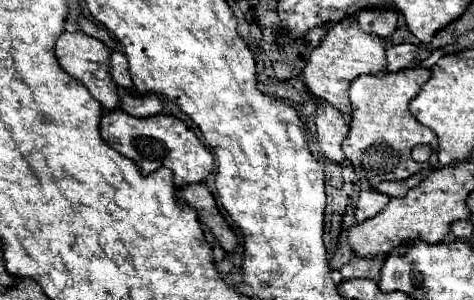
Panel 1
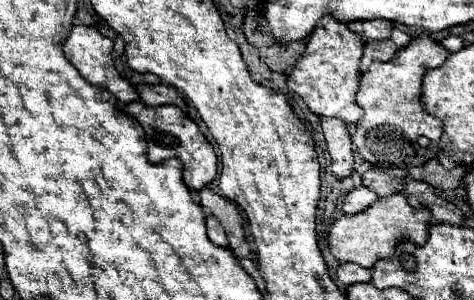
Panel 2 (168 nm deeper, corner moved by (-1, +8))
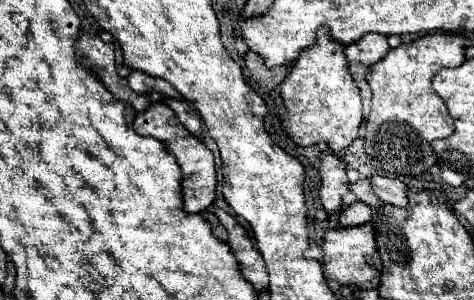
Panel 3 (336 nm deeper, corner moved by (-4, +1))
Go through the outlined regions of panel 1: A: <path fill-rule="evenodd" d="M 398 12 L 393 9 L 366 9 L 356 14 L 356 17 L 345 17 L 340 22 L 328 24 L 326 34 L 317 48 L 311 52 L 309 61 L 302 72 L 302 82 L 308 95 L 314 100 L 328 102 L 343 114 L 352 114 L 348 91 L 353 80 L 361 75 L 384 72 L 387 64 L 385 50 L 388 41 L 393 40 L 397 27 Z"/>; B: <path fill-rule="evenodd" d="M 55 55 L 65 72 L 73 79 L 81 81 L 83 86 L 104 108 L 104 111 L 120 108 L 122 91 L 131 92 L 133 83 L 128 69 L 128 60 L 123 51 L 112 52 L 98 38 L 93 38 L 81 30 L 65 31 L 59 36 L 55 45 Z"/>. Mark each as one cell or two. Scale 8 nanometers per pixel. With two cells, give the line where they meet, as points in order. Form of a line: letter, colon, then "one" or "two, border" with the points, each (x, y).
A: two, border (356, 17), (356, 22), (364, 31), (384, 38), (387, 41)
B: two, border (112, 52), (109, 58), (109, 73), (117, 86), (122, 90)

